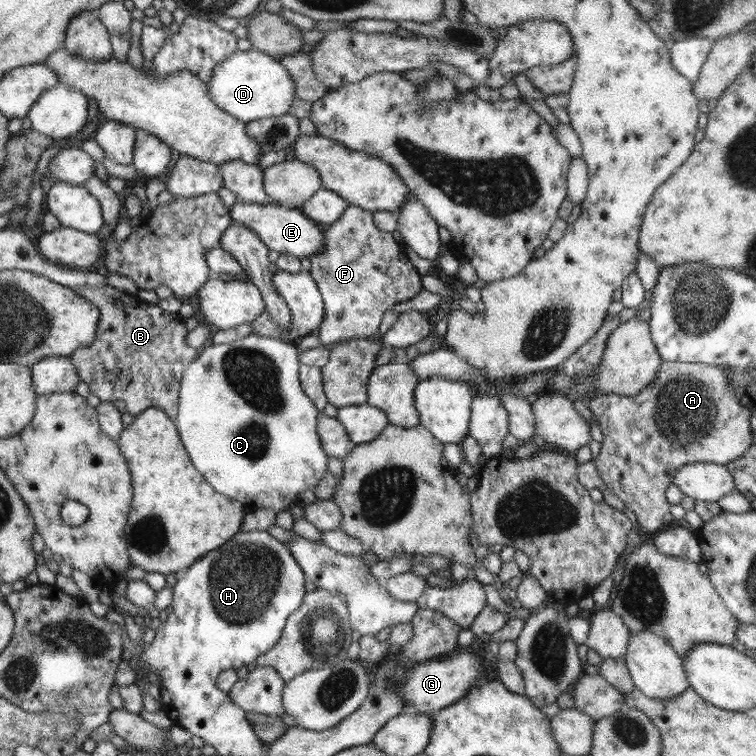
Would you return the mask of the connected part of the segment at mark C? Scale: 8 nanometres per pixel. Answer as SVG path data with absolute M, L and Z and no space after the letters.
M251 334L244 336L244 338L236 339L228 344L211 344L208 343L203 347L202 354L198 356L198 360L194 360L186 370L184 370L184 376L182 376L182 382L179 390L178 400L178 416L173 419L176 423L178 433L180 433L180 439L184 443L184 449L186 453L194 463L194 466L198 469L198 472L205 476L205 479L218 490L222 492L224 496L230 497L236 501L240 501L246 505L248 510L260 509L260 508L272 508L276 512L282 510L288 510L288 506L292 504L301 504L298 497L302 492L306 490L313 490L316 488L316 484L324 478L324 474L328 472L328 455L322 447L322 441L318 437L318 416L320 411L314 405L314 401L310 400L310 397L302 390L302 383L300 383L300 359L299 348L293 342L286 342L282 339L275 339L269 336L258 336Z

